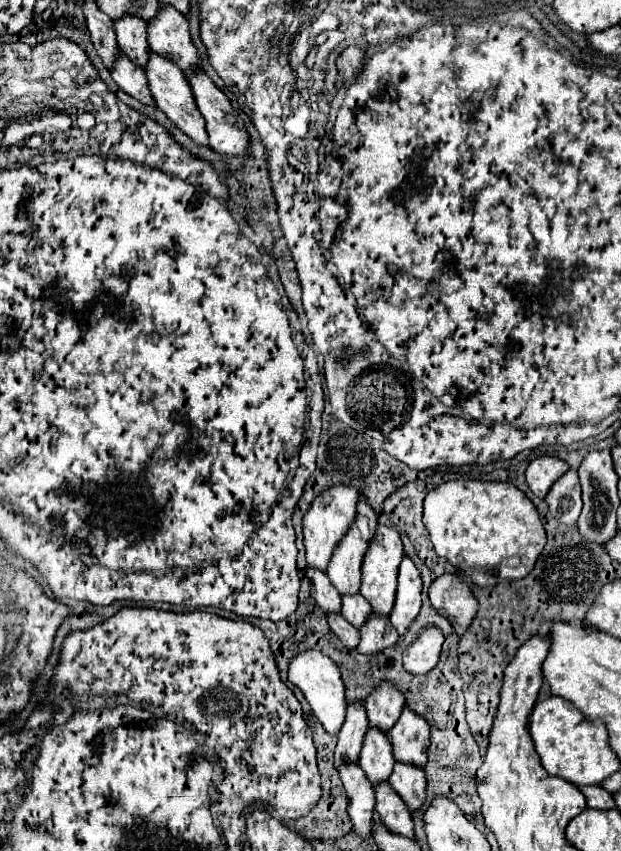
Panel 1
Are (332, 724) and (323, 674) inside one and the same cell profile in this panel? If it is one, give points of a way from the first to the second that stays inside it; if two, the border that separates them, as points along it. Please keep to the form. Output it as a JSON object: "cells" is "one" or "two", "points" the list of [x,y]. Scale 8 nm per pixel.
{"cells":"one","points":[[326,697]]}

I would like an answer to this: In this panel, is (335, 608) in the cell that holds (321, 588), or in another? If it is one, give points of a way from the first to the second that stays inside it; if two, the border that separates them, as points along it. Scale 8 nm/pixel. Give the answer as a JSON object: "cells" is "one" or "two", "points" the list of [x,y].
{"cells":"one","points":[[321,598]]}

